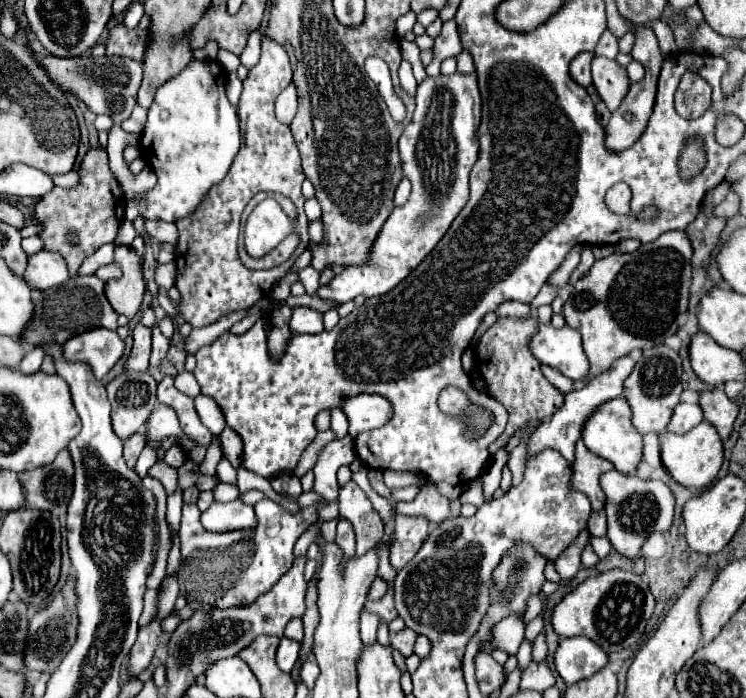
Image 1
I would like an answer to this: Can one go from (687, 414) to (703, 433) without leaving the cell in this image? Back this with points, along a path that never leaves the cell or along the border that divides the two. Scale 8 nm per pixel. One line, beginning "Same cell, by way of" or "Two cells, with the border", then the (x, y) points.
Two cells, with the border (666, 430), (669, 433), (684, 435), (689, 433), (691, 429), (697, 427), (697, 425), (699, 425), (699, 423), (702, 423), (704, 420)

